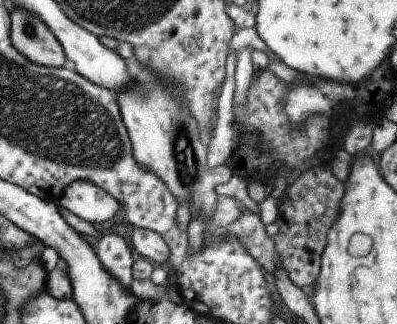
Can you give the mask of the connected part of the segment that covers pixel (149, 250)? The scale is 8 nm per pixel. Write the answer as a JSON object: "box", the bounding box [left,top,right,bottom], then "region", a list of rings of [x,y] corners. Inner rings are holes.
{"box":[131,227,169,266],"region":[[[136,227],[131,233],[131,243],[133,249],[138,252],[142,258],[148,258],[153,264],[158,266],[167,266],[169,259],[169,245],[163,240],[161,235],[148,228]]]}

